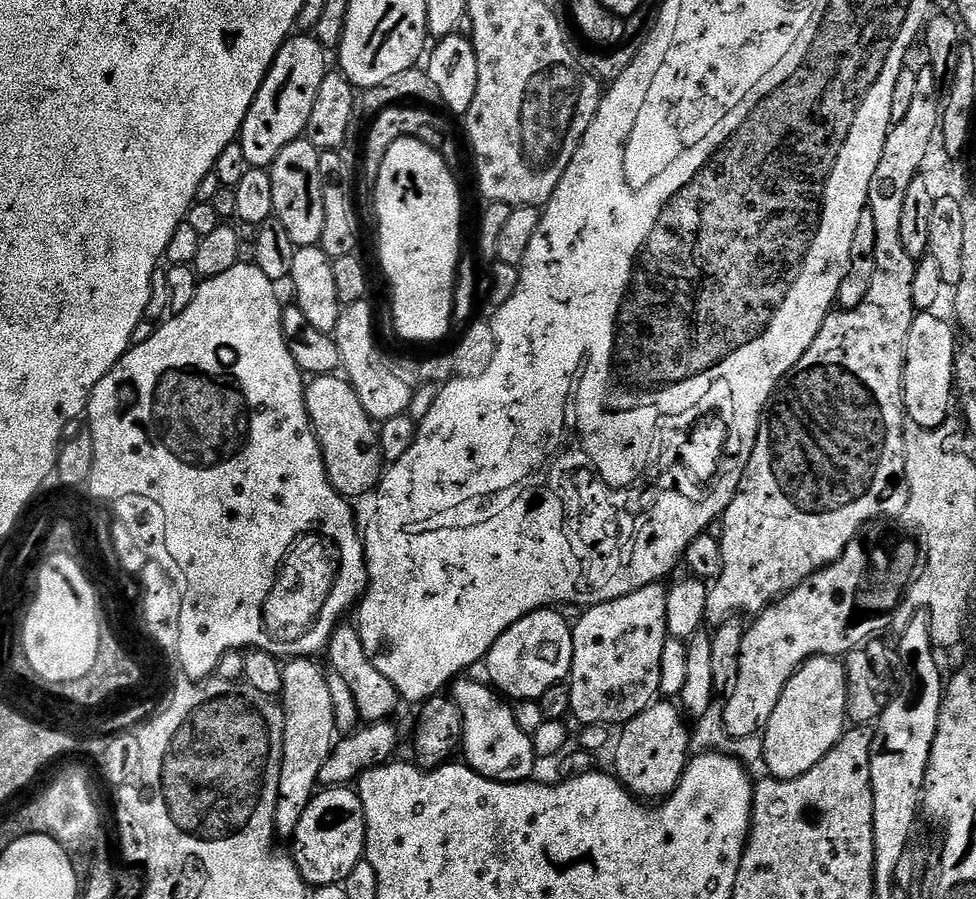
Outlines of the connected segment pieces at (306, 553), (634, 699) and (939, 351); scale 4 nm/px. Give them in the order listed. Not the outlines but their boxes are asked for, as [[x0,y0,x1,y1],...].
[[263,534,340,634],[566,583,670,726],[904,310,957,429]]

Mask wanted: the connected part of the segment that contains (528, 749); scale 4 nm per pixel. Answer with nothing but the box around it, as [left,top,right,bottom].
[450,678,538,784]

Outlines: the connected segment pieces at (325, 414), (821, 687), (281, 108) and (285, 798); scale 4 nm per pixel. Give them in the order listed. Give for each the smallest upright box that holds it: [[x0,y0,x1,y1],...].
[[304,374,386,498],[762,656,847,780],[238,34,330,169],[276,656,336,841]]

